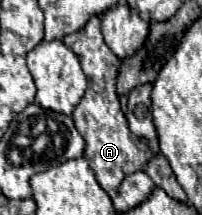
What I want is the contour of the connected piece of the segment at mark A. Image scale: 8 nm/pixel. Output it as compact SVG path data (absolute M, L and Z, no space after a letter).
M93 16L85 28L65 36L61 42L77 54L87 76L87 90L77 108L73 110L75 128L87 142L83 156L87 158L91 170L95 172L95 178L101 184L101 188L113 198L119 192L121 180L131 172L143 170L147 160L151 160L153 152L143 140L139 140L127 128L127 120L121 112L119 98L115 94L115 72L119 68L119 58L103 42L103 36L99 32L99 18Z

